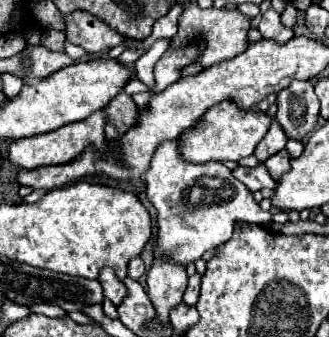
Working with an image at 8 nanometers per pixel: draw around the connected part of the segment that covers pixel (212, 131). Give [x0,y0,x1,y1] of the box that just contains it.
[177,100,271,164]

